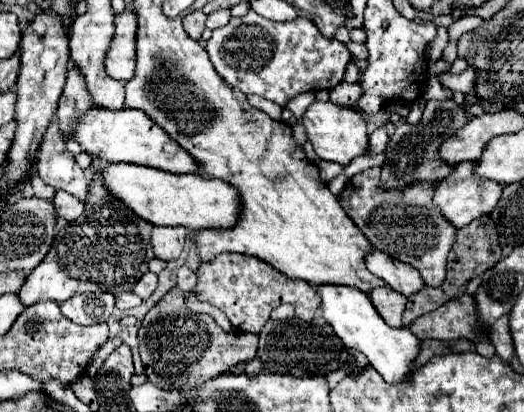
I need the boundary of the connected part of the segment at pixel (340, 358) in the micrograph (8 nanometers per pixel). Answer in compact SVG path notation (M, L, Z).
M298 317L288 321L268 321L258 337L260 345L256 357L262 361L266 371L280 375L292 373L294 377L322 377L340 369L350 357L336 335L328 335L318 325L300 321Z

